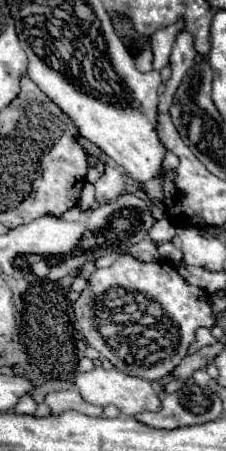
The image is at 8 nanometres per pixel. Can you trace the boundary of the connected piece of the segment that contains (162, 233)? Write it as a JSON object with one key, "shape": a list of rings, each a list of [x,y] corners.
{"shape":[[[151,204],[149,208],[151,208],[153,220],[155,220],[153,228],[149,230],[149,238],[151,238],[153,242],[169,242],[169,240],[173,240],[173,238],[177,236],[177,230],[175,230],[175,226],[169,222],[169,218],[165,216],[165,212],[163,212],[159,206],[155,206],[155,204]]]}

